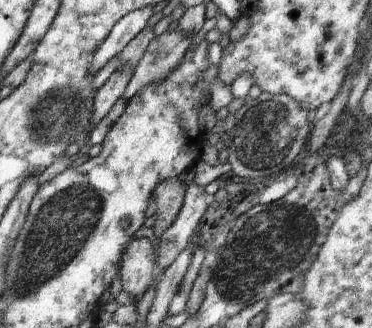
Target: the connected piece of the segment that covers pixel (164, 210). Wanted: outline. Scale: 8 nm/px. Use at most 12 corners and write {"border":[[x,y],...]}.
{"border":[[177,177],[157,182],[155,236],[177,218],[186,186]]}

